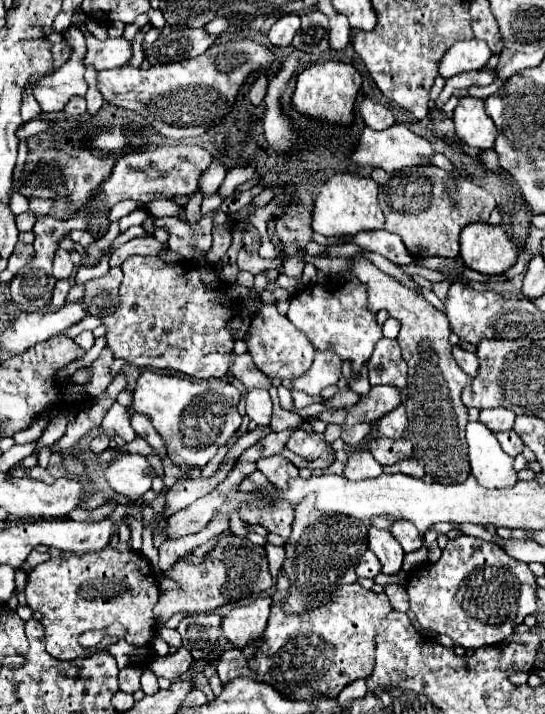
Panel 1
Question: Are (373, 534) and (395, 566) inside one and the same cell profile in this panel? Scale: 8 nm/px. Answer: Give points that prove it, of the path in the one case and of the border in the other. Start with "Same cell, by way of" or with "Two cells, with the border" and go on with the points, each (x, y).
Same cell, by way of (390, 548)

